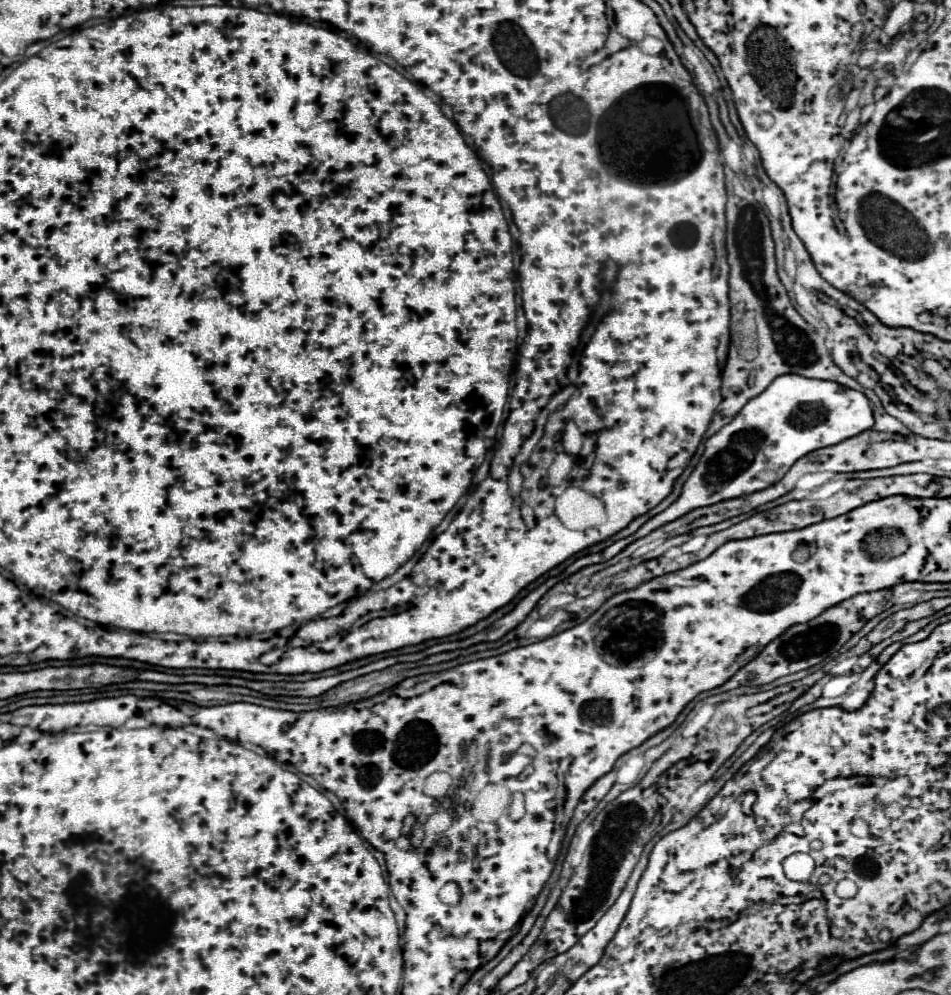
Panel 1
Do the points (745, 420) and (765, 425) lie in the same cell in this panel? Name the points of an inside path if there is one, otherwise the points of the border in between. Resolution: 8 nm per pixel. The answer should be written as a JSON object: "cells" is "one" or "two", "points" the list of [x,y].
{"cells":"one","points":[[755,420]]}

